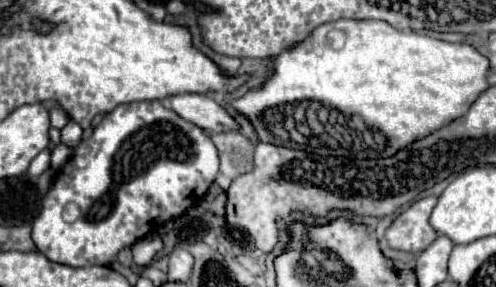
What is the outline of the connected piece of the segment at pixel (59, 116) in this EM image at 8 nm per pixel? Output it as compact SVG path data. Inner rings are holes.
M56 104L56 106L50 110L50 122L52 122L54 128L62 128L62 126L66 126L68 116L66 116L66 112L60 108L60 104Z

